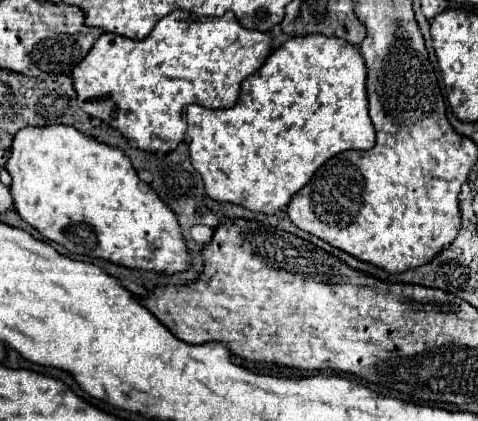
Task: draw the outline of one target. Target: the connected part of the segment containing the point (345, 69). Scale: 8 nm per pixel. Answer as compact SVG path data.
M326 35L292 37L270 53L266 63L250 75L240 89L234 107L210 111L200 105L186 109L190 137L190 159L202 175L206 195L220 203L234 203L258 213L284 211L294 191L304 187L314 171L330 157L358 149L372 149L376 143L374 125L368 115L366 63L362 53L344 39Z

